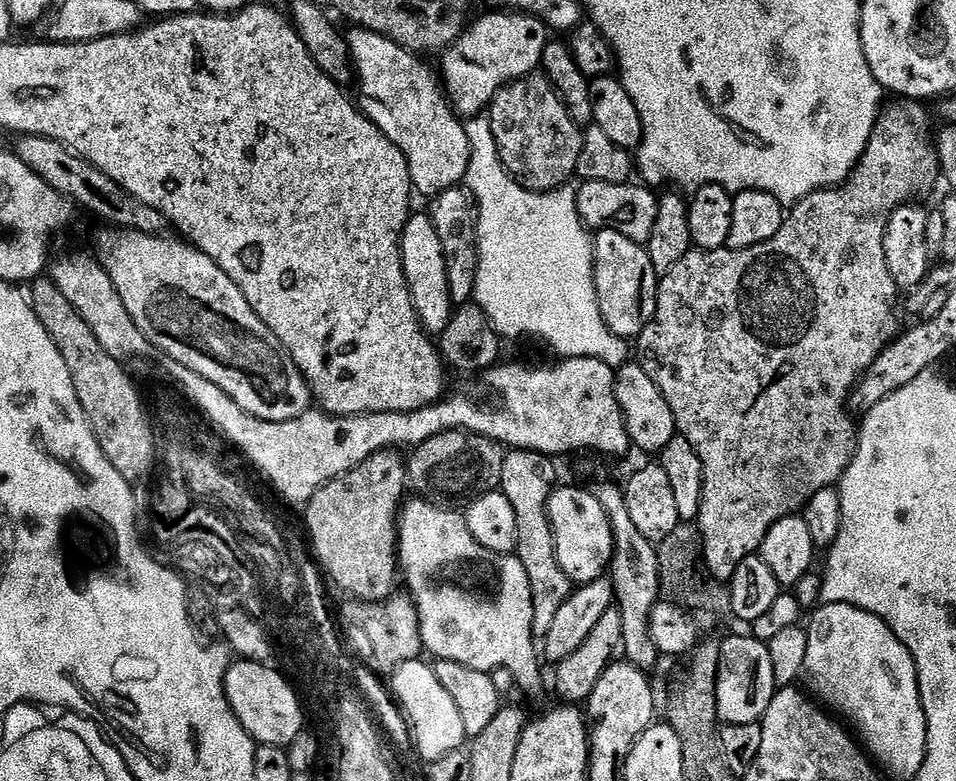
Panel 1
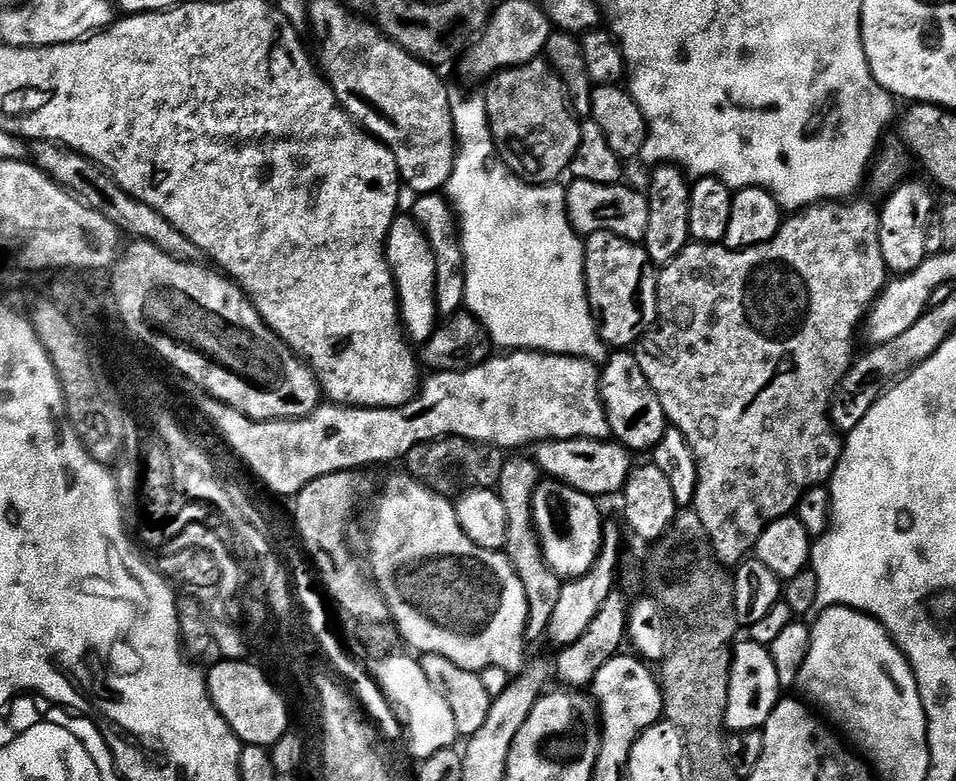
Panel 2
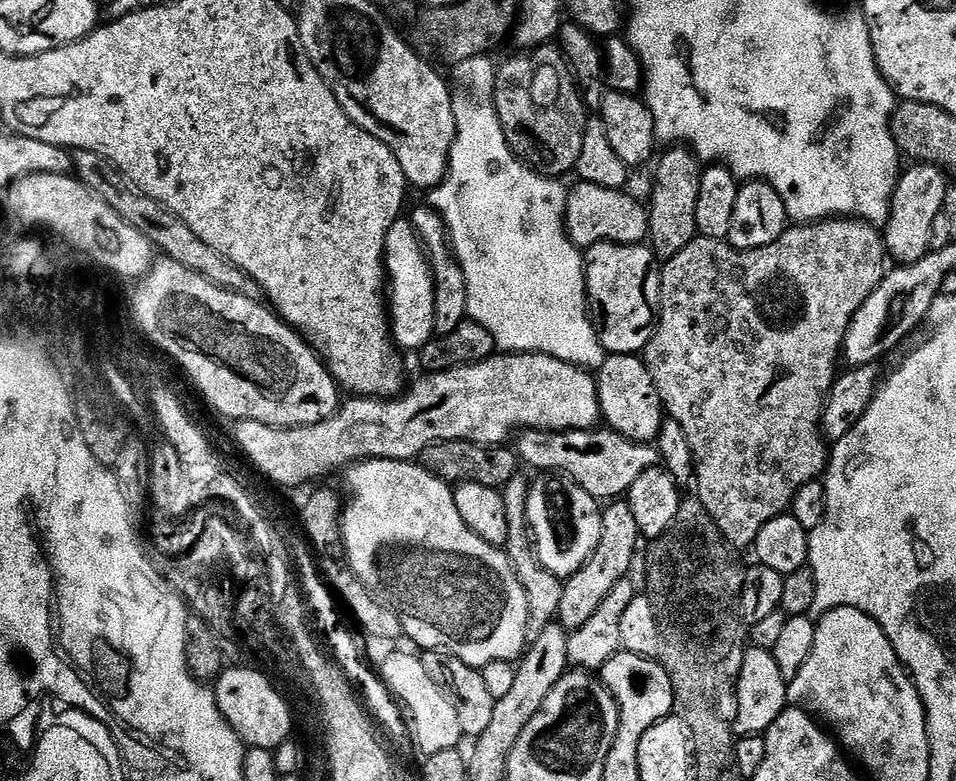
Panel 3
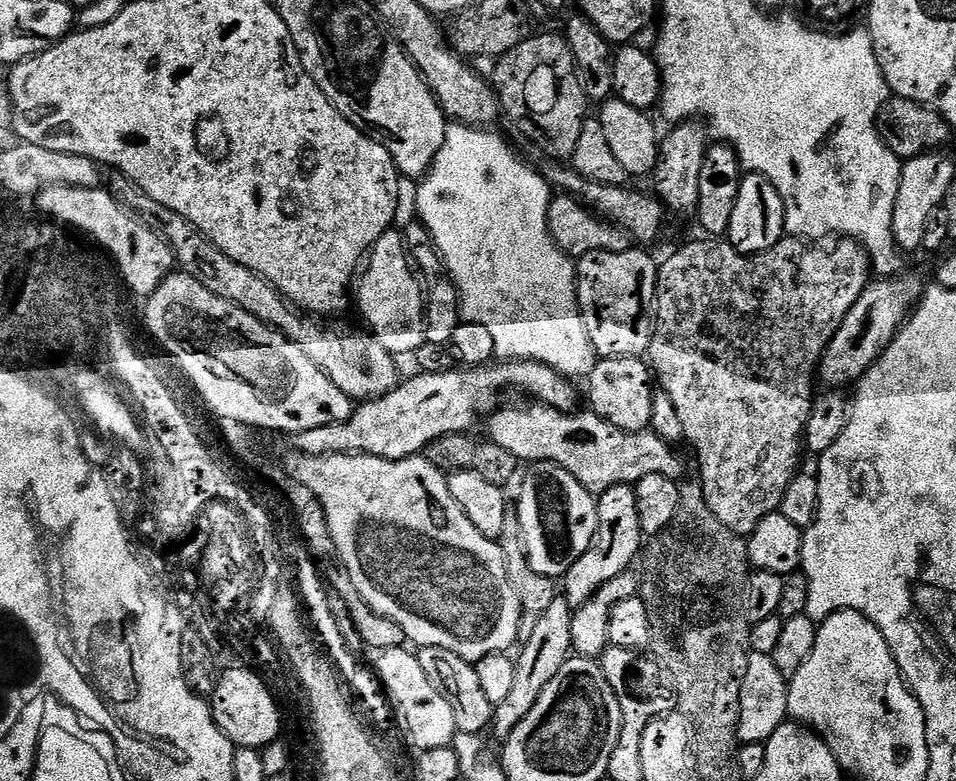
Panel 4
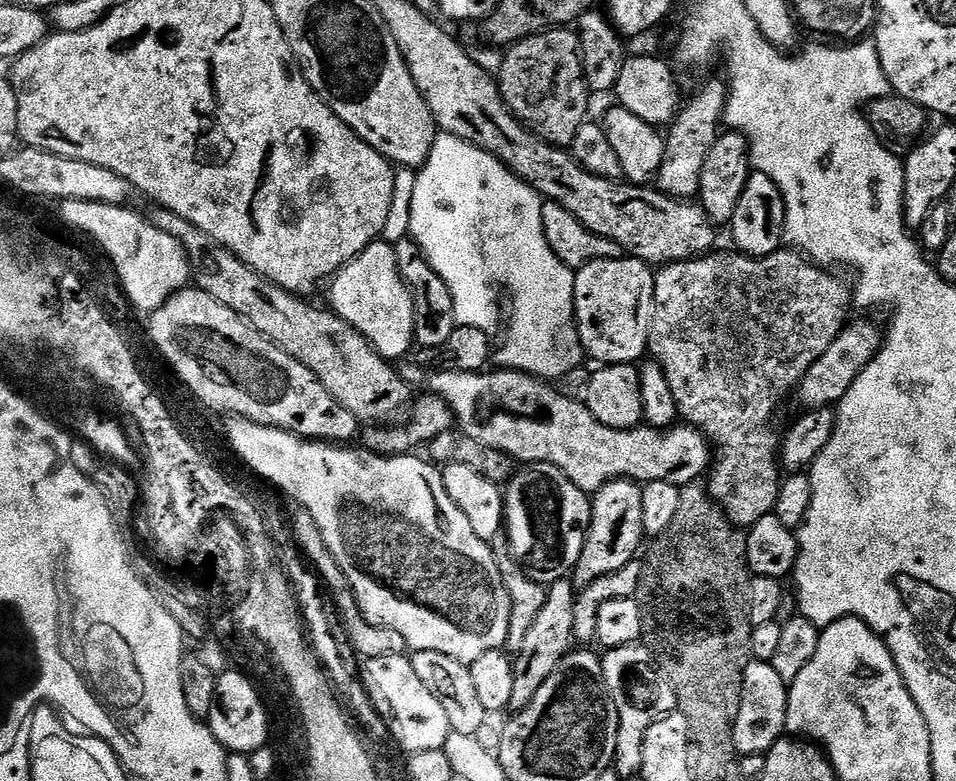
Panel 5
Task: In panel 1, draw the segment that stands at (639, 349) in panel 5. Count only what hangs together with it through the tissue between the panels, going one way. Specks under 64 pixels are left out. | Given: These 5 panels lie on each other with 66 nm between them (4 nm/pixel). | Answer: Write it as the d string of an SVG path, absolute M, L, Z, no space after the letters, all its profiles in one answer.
M599 229L595 233L592 245L592 277L596 283L596 301L600 303L600 313L609 332L621 338L627 338L627 336L632 336L631 338L639 337L640 331L656 315L658 273L656 267L652 264L647 247L626 238L626 234L618 234L618 230Z

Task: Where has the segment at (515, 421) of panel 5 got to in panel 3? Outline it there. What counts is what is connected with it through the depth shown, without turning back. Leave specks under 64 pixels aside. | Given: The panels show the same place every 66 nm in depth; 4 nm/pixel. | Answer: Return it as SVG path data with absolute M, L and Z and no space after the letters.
M524 430L519 433L520 441L514 444L519 459L536 470L547 470L552 474L563 474L586 494L601 502L623 497L634 486L634 482L646 470L661 463L659 451L652 444L636 444L611 430L574 430L573 432L538 432Z

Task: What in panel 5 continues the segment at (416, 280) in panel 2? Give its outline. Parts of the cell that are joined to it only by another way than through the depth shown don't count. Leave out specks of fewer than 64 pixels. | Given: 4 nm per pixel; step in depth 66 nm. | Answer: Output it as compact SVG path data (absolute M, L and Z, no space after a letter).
M383 238L373 240L362 254L339 268L328 286L327 303L331 311L360 332L379 356L396 362L399 356L407 354L408 347L413 347L412 297L400 276L395 247L389 241Z

